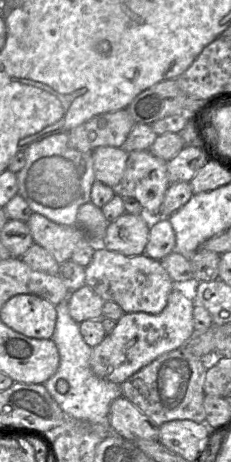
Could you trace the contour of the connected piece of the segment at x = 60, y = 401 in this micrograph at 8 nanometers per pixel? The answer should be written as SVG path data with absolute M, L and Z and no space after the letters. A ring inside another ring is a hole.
M67 299L56 305L56 313L56 326L51 339L58 348L60 363L56 373L43 385L69 419L109 426L110 405L122 396L121 384L103 380L92 371L90 358L93 348L85 342L79 323L71 317ZM61 379L69 383L69 391L66 394L61 394L56 389L56 384Z

